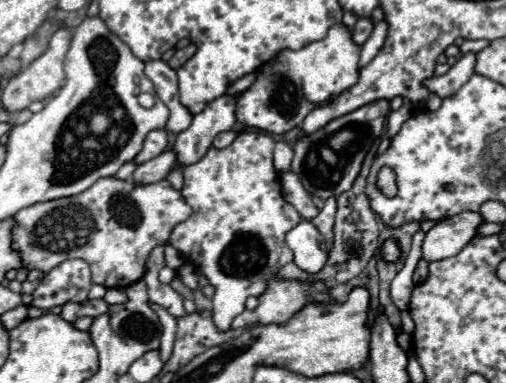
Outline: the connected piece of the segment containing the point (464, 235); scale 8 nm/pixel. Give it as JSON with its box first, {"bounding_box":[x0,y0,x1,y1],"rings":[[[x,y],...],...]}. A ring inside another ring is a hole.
{"bounding_box":[421,212,483,262],"rings":[[[461,212],[453,218],[435,224],[421,244],[421,258],[427,262],[443,260],[461,252],[461,248],[473,240],[479,224],[483,224],[477,212]]]}

